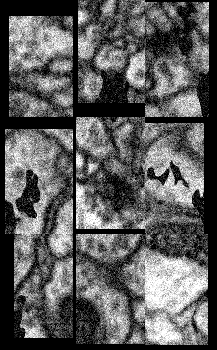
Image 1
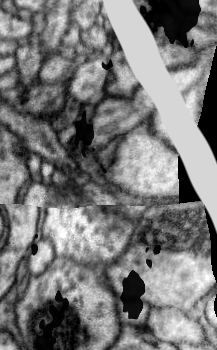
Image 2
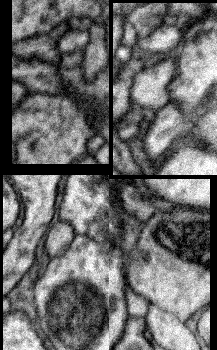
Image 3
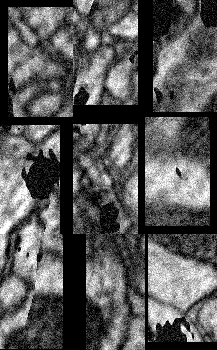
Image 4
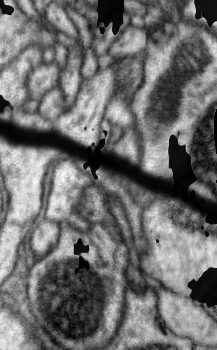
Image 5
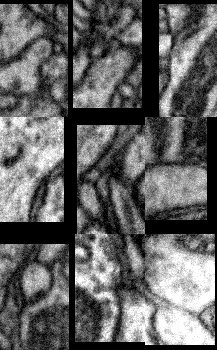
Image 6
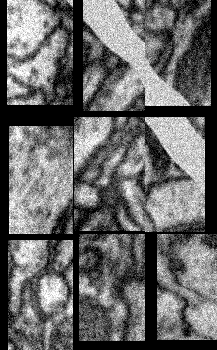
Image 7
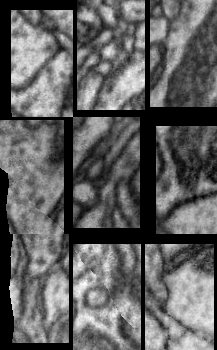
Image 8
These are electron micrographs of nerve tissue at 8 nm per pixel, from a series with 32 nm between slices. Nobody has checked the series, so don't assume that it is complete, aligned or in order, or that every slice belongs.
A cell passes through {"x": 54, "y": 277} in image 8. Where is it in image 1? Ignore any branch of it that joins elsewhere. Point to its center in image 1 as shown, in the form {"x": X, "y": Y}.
{"x": 63, "y": 240}

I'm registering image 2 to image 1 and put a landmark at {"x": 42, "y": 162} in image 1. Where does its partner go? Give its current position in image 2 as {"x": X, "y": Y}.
{"x": 0, "y": 153}

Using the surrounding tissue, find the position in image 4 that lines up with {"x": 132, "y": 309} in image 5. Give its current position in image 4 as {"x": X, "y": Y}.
{"x": 131, "y": 330}

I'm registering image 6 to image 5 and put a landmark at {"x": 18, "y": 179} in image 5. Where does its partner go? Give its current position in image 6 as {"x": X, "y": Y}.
{"x": 7, "y": 195}

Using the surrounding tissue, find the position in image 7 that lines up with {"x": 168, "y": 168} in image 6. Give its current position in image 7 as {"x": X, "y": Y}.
{"x": 170, "y": 180}

